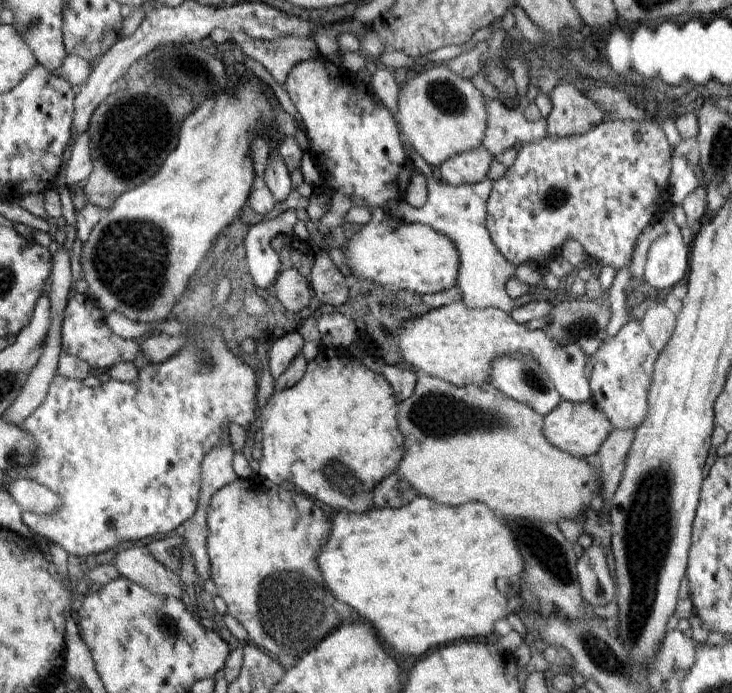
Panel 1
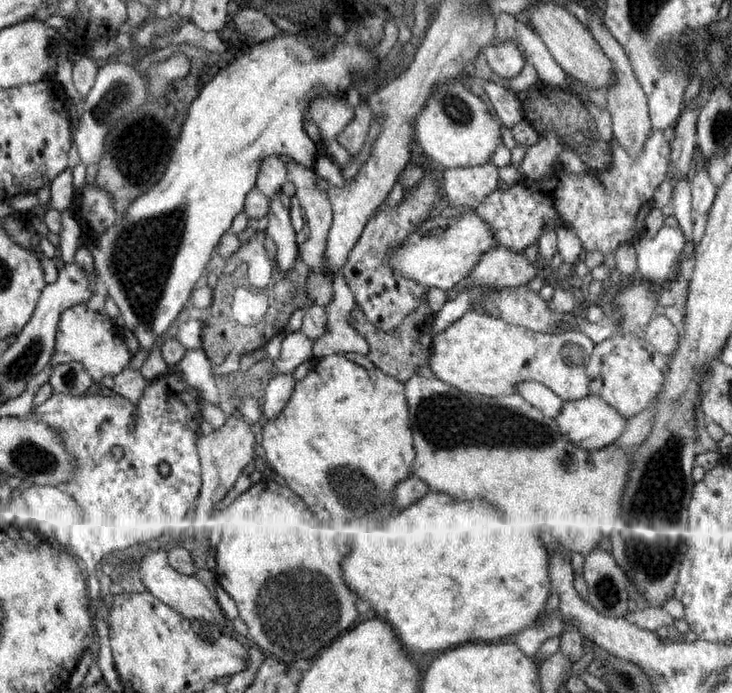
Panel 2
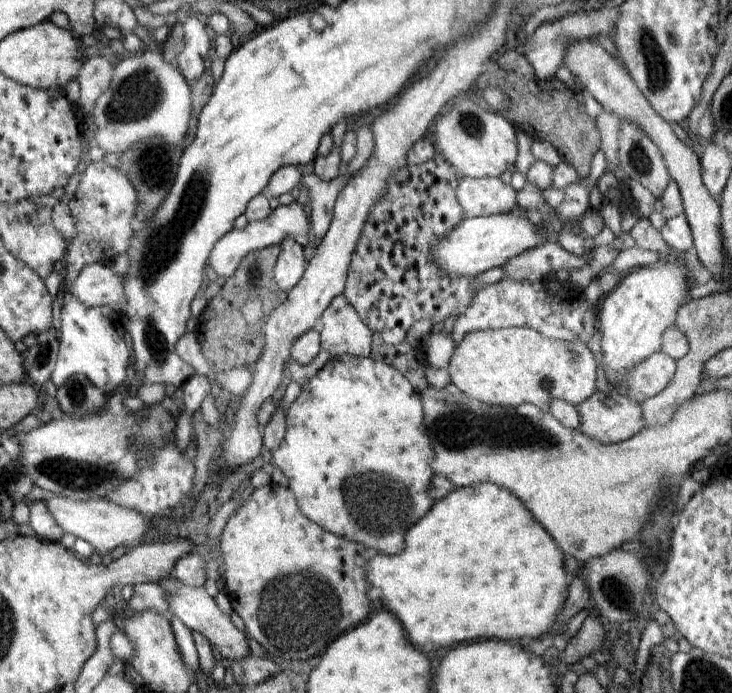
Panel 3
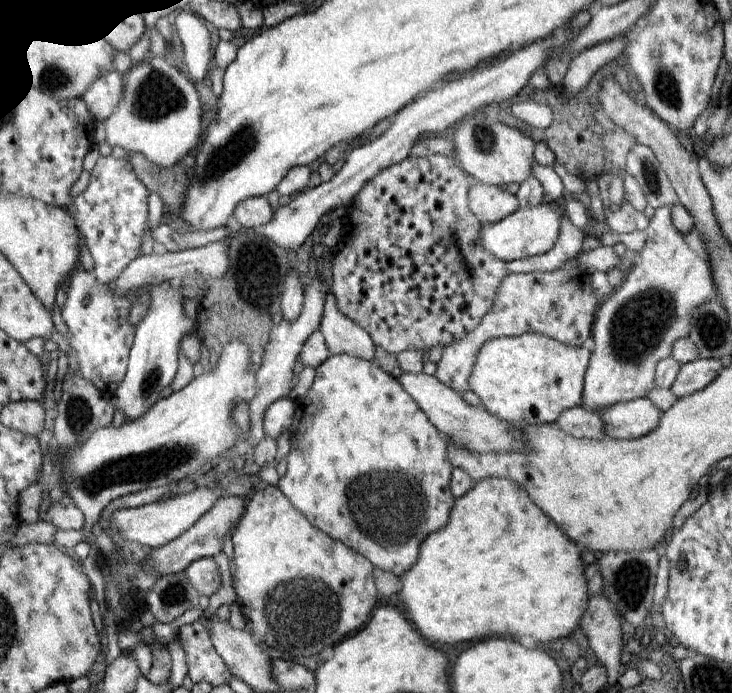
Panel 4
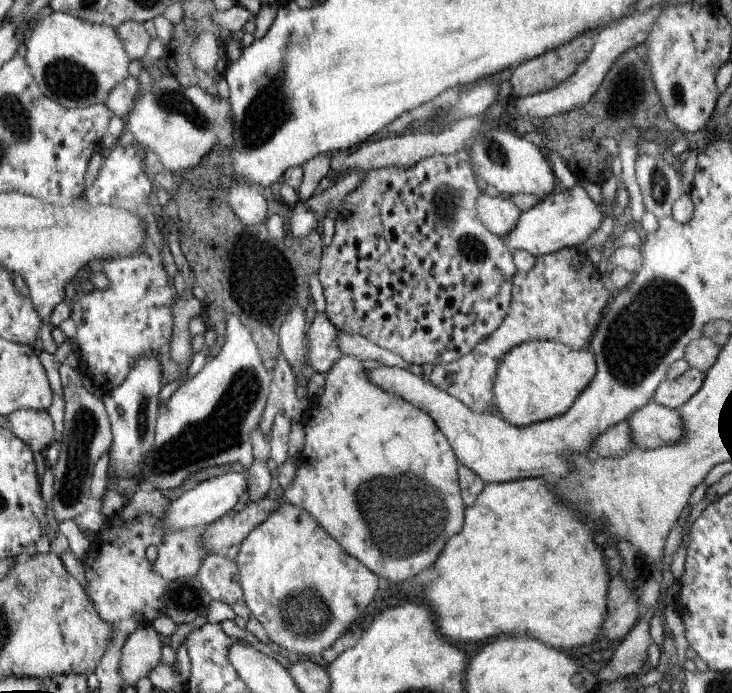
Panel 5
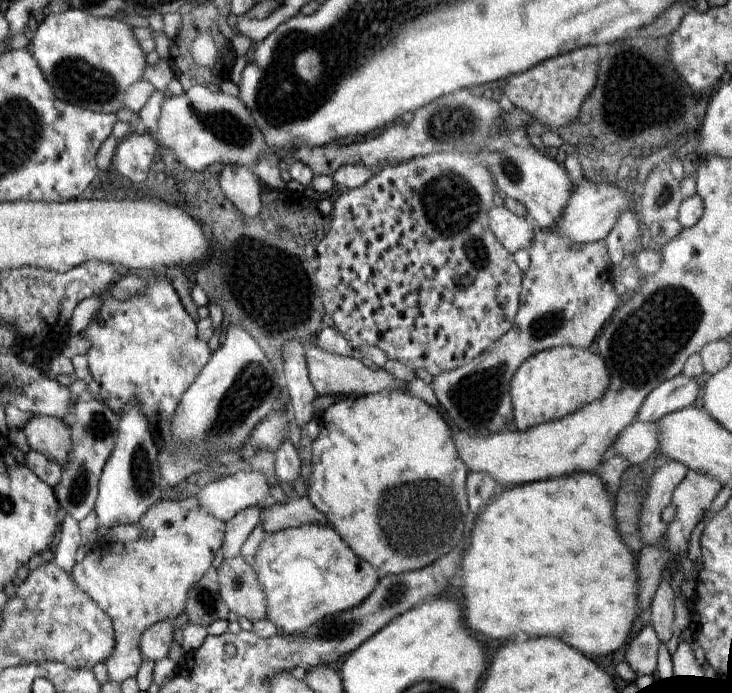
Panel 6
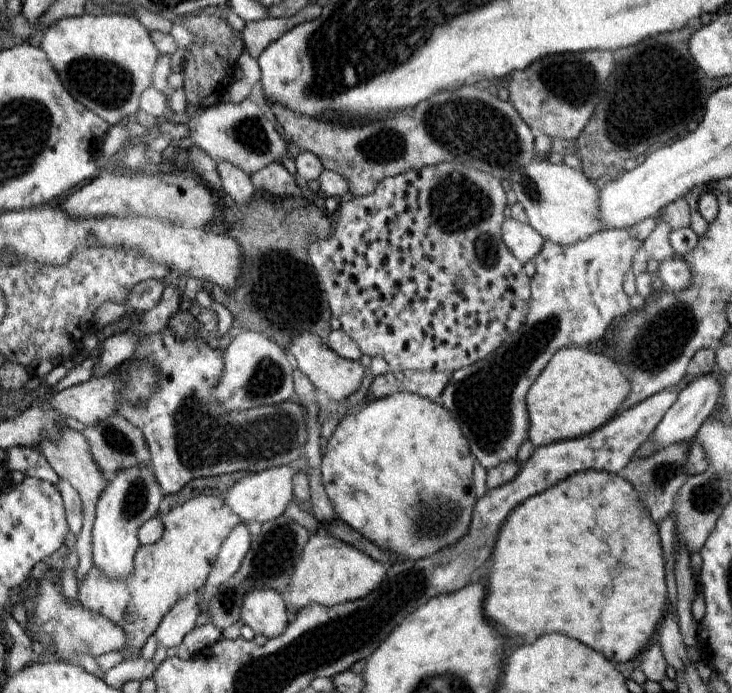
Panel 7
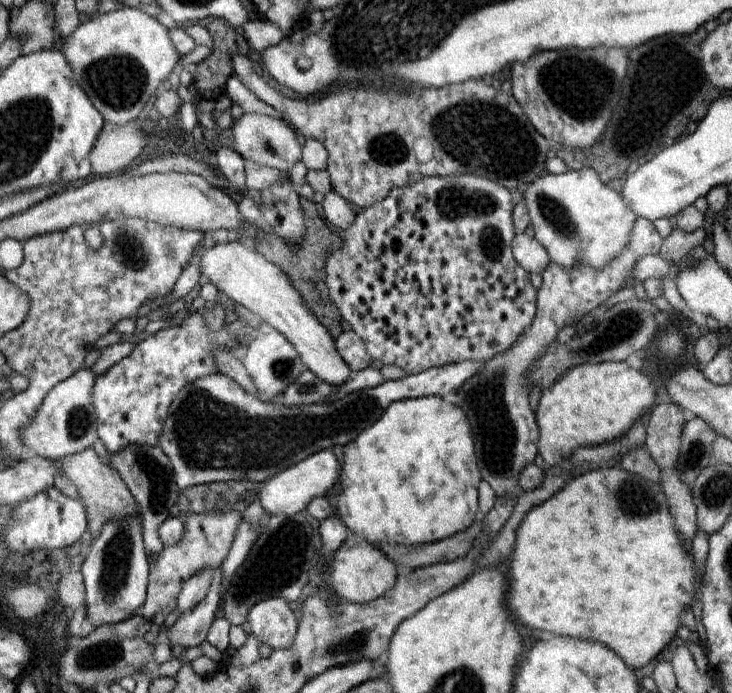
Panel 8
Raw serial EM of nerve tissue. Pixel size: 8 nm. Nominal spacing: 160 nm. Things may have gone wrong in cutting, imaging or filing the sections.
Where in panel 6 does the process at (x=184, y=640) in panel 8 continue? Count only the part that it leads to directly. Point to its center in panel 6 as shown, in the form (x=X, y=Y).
(x=236, y=531)

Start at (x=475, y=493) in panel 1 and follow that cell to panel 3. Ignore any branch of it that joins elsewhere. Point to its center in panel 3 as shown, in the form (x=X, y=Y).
(x=592, y=497)

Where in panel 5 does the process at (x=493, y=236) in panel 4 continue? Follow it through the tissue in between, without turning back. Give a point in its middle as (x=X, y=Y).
(x=566, y=219)

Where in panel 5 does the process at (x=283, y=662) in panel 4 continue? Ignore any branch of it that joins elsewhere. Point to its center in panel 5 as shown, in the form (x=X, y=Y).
(x=313, y=679)

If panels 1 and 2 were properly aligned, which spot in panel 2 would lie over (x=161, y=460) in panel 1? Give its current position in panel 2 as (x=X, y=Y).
(x=158, y=460)

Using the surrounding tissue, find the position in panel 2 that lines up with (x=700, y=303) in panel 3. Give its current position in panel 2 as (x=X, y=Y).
(x=697, y=303)

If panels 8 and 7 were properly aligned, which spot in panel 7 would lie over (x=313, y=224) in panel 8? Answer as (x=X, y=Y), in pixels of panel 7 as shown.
(x=313, y=224)

